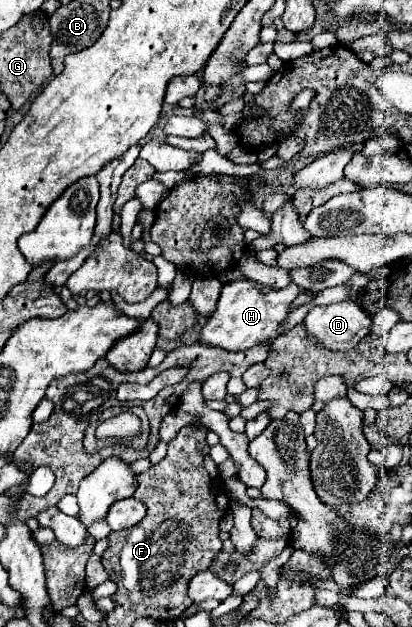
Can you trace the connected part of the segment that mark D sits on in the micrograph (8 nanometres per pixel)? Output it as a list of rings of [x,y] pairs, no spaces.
[[[354,301],[312,307],[302,321],[310,339],[334,351],[352,349],[370,333],[372,319]]]

